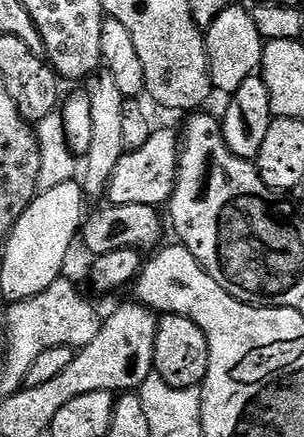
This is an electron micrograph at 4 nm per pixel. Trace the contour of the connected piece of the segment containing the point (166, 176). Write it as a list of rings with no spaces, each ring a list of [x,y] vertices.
[[[159,126],[148,141],[140,145],[140,149],[122,156],[108,184],[109,202],[113,205],[148,205],[157,208],[169,204],[178,180],[179,154],[179,132],[177,135],[170,127]]]

